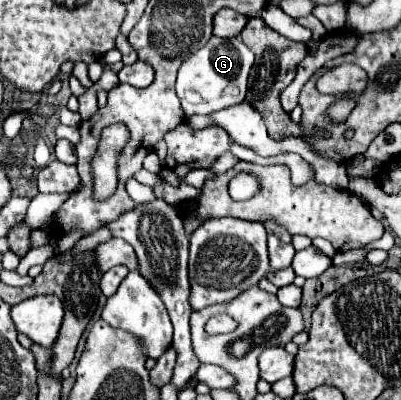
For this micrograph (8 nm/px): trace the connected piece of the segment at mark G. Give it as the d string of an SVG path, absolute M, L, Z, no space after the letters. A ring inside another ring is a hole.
M213 36L201 50L191 54L179 68L177 74L177 96L185 110L185 116L193 114L209 114L245 100L247 94L247 78L253 66L255 54L243 44L239 36L235 38L219 38Z

